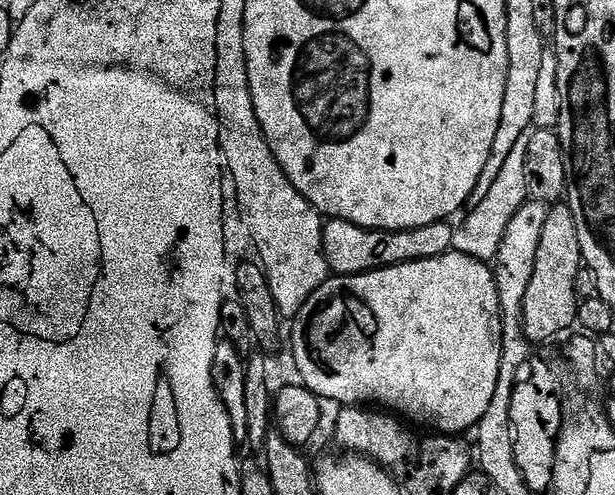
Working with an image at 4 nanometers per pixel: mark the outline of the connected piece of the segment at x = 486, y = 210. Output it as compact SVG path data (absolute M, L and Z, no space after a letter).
M521 128L517 138L509 146L509 151L502 157L501 167L497 169L497 175L493 177L485 192L480 195L472 193L472 204L468 209L469 214L461 224L454 227L452 236L452 249L456 252L467 254L476 260L486 262L496 259L498 246L501 245L503 234L510 224L511 218L518 212L522 204L526 203L526 174L523 171L525 165L526 136L528 131Z

